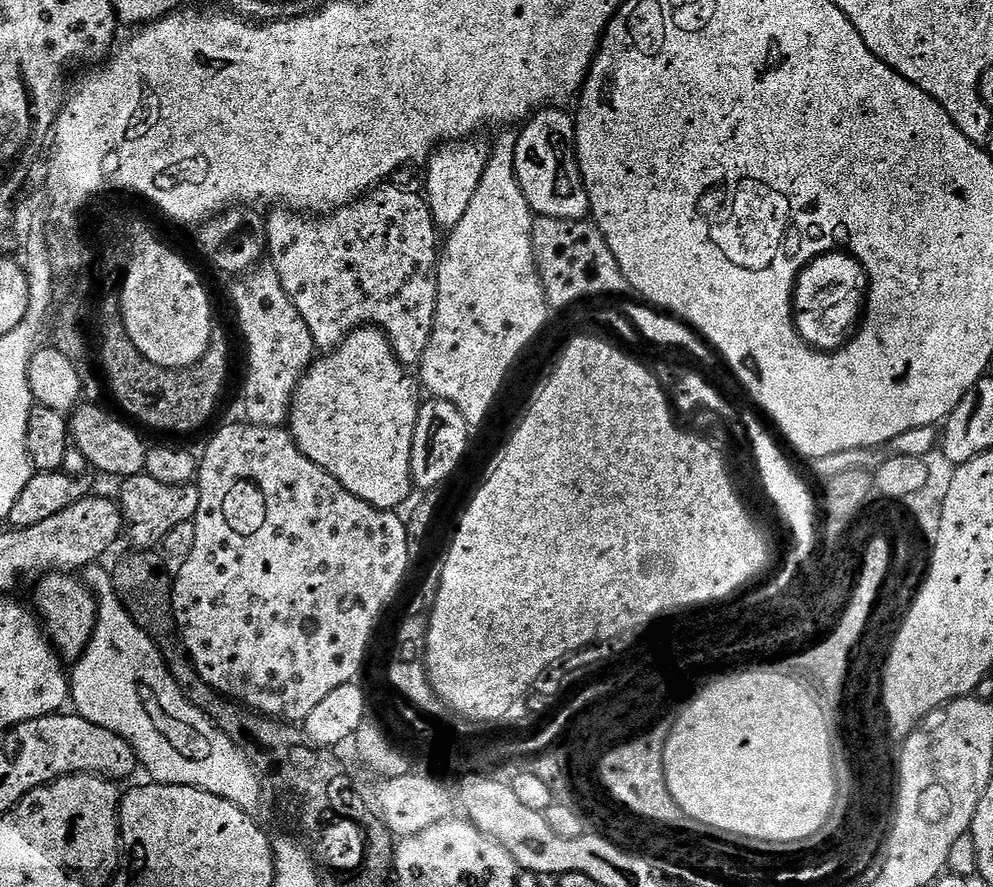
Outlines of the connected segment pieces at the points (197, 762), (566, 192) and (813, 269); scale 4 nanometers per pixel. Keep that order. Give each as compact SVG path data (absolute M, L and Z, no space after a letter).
M89 566L82 572L83 583L91 589L98 603L92 640L80 659L75 661L73 668L76 669L71 669L70 672L70 704L71 707L76 707L73 708L75 715L117 732L127 744L132 745L137 761L152 775L149 777L155 783L190 786L234 802L245 810L253 810L260 792L260 776L253 767L249 753L244 753L233 737L220 731L181 694L156 641L140 629L133 613L121 604L116 587L112 585L111 571L107 567L100 567Z
M549 106L537 111L519 129L516 136L516 149L514 150L514 170L516 181L522 188L522 194L526 194L526 202L531 206L536 216L546 218L584 218L589 215L588 195L583 186L578 186L575 175L568 173L568 160L570 164L570 153L574 148L575 125L571 115L564 113L565 109L560 106Z
M846 252L824 253L801 269L793 296L796 331L815 351L830 353L851 339L859 325L867 297L867 276Z

